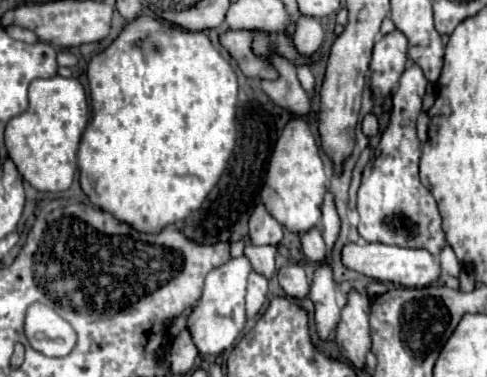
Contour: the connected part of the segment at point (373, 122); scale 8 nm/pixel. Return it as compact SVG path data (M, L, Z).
M373 113L365 115L365 119L363 119L363 133L365 133L367 137L373 137L373 135L377 135L377 131L379 131L379 121L377 121L377 117L375 117Z

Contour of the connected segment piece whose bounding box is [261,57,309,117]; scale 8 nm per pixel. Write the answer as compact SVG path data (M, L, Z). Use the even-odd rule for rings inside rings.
M271 57L273 65L279 71L277 81L261 81L263 91L271 97L271 101L295 117L303 117L309 113L309 97L303 91L295 67L281 57Z

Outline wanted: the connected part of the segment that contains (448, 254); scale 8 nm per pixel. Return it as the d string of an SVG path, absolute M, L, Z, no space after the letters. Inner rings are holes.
M449 245L441 251L441 255L439 255L439 263L441 263L441 269L443 269L445 273L449 273L451 277L459 277L461 267L459 267L457 257L455 257L455 253L453 253L453 249L451 249Z

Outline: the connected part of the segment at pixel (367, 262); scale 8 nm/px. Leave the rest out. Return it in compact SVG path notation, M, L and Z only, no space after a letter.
M347 243L341 249L341 261L347 269L357 271L365 277L383 281L383 283L395 283L403 287L425 287L439 279L439 263L435 257L425 249L403 249L403 247L391 247L383 243Z

